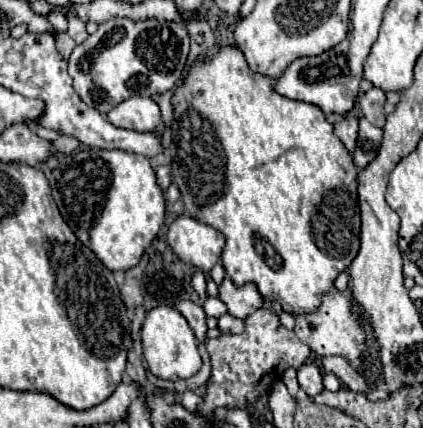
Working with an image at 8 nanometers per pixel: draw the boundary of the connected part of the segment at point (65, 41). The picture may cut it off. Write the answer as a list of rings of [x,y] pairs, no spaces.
[[[58,34],[55,37],[56,48],[62,54],[63,58],[69,59],[70,54],[76,46],[76,43],[72,38],[65,34]]]

